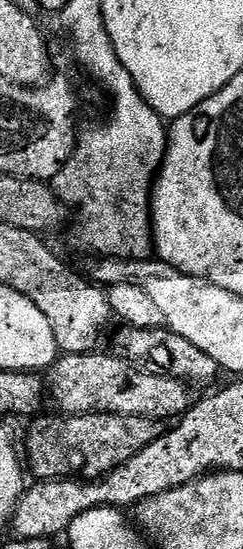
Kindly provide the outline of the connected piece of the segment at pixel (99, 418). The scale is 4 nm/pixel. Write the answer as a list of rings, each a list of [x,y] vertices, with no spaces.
[[[71,415],[62,419],[38,419],[30,427],[24,443],[24,455],[28,467],[38,474],[39,480],[72,479],[75,477],[101,477],[116,469],[136,453],[148,449],[152,441],[166,434],[168,427],[161,419],[149,419],[138,415]]]

